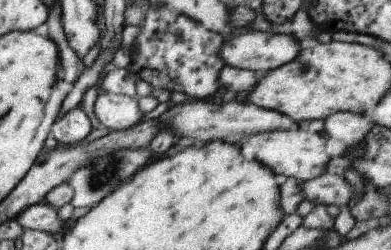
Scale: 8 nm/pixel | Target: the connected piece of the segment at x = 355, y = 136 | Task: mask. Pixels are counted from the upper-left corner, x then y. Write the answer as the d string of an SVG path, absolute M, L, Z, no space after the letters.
M336 112L324 120L328 136L340 136L340 142L352 146L361 142L375 126L360 113Z

